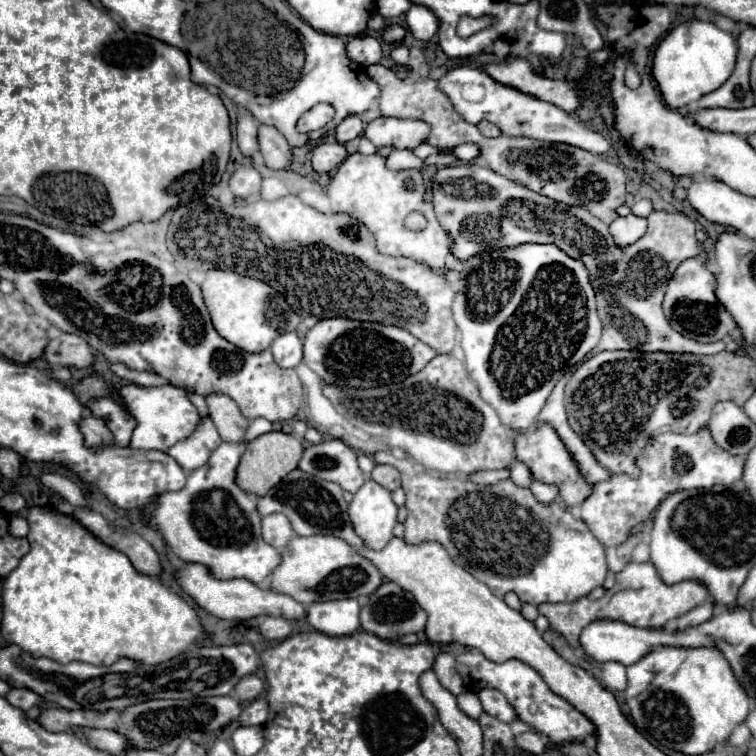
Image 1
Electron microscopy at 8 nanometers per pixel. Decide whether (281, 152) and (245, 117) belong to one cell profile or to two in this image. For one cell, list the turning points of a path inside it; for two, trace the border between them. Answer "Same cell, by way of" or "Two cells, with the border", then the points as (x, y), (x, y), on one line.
Two cells, with the border (260, 125), (257, 131), (257, 143), (259, 145), (260, 156)

